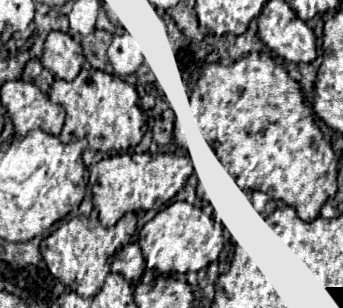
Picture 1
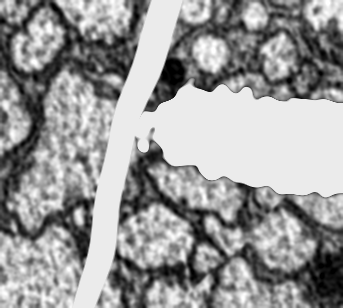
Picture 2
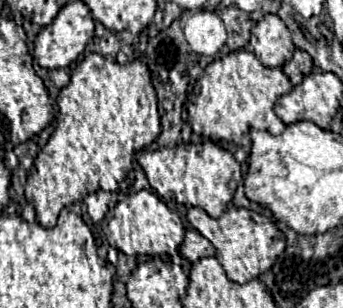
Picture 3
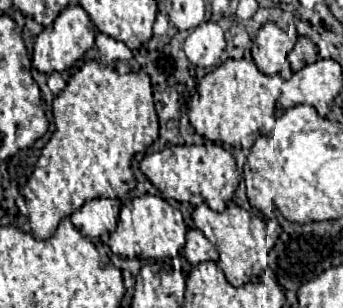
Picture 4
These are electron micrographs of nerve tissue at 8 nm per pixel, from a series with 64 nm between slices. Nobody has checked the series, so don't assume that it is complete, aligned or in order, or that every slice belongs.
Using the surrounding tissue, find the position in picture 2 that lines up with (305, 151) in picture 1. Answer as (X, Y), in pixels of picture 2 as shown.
(39, 169)

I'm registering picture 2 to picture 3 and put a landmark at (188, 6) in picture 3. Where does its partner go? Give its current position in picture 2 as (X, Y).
(193, 25)

